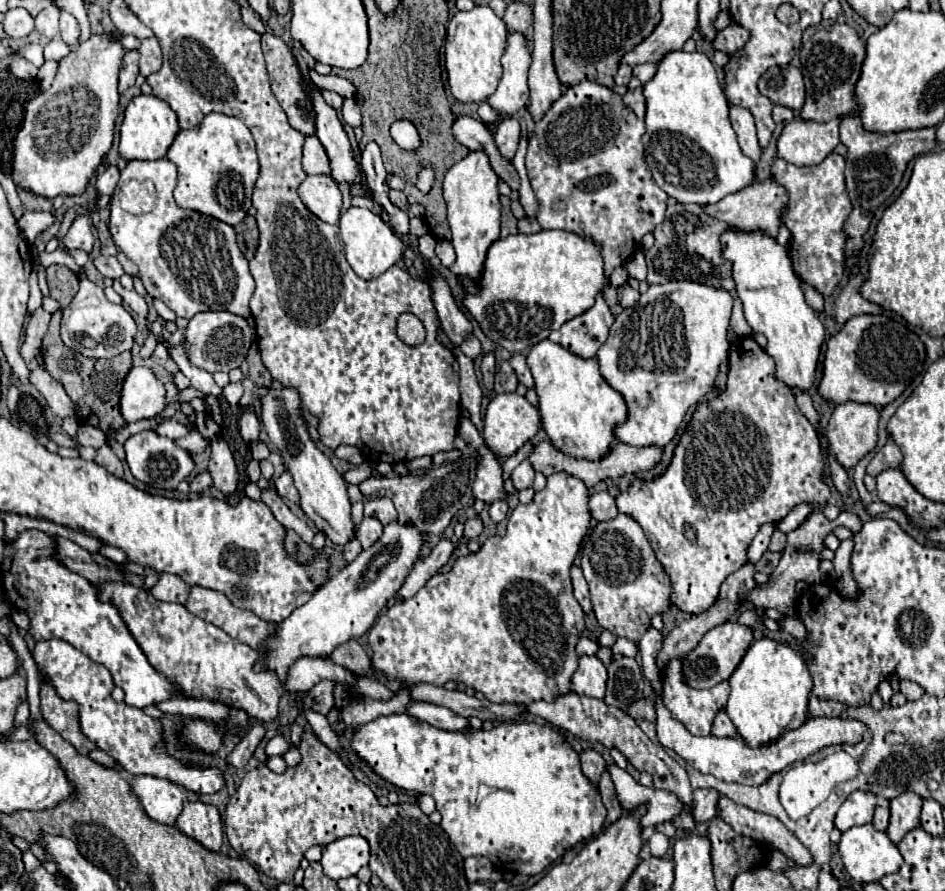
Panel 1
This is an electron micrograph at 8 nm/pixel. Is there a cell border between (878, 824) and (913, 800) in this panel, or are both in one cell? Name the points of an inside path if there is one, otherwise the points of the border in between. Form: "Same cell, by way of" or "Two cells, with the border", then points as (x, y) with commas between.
Two cells, with the border (886, 832), (890, 818), (890, 807), (888, 805)

